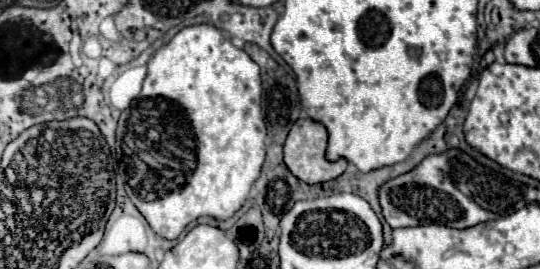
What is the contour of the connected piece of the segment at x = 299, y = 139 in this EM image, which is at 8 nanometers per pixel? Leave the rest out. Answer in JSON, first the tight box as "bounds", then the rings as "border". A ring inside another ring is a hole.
{"bounds":[284,118,348,184],"border":[[[310,118],[296,120],[286,138],[286,144],[284,144],[284,162],[286,162],[288,170],[306,184],[322,184],[322,182],[330,182],[330,180],[338,178],[346,170],[348,162],[344,158],[338,162],[328,162],[326,144],[328,144],[328,132],[320,122],[314,122]]]}

